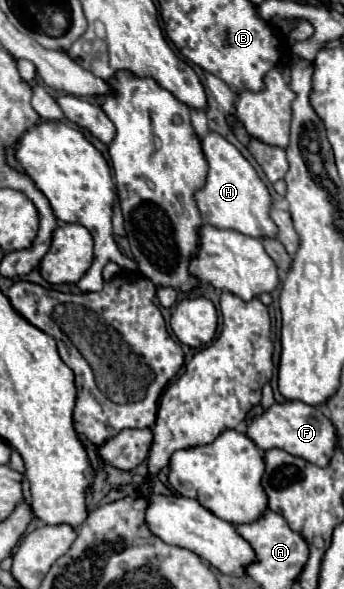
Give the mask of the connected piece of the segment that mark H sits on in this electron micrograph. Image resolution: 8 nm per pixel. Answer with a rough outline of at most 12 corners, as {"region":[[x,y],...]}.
{"region":[[222,135],[200,145],[202,221],[256,239],[276,237],[270,193]]}

